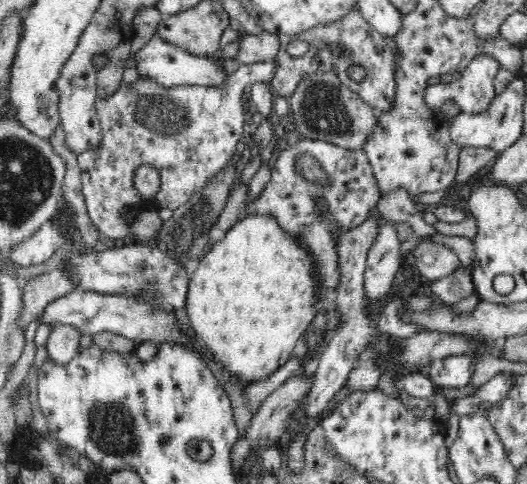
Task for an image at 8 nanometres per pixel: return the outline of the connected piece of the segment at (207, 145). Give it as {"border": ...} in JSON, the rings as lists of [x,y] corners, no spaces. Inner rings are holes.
{"border":[[[271,61],[242,64],[236,79],[223,87],[167,87],[154,79],[141,77],[131,85],[121,83],[113,97],[99,97],[94,106],[97,107],[96,113],[102,126],[101,148],[83,152],[77,156],[77,161],[81,168],[81,192],[85,198],[85,206],[100,233],[110,239],[129,240],[129,223],[123,220],[123,213],[139,213],[147,209],[156,212],[159,209],[177,209],[230,164],[243,133],[243,89],[253,83],[270,84],[275,70],[276,65]],[[139,165],[150,165],[159,172],[160,188],[154,200],[143,199],[141,192],[135,188],[133,177]]]}

